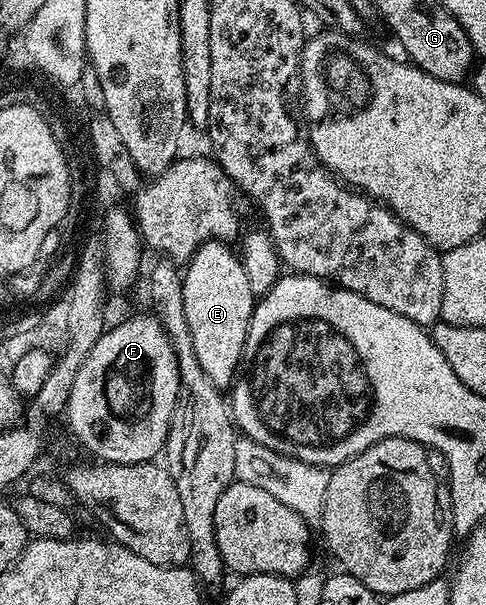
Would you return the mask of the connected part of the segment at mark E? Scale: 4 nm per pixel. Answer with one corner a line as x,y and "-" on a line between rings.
210,241
197,248
183,271
183,310
187,312
187,329
191,329
191,345
203,373
216,387
229,389
237,378
241,354
251,325
255,298
247,281
238,252
228,242

